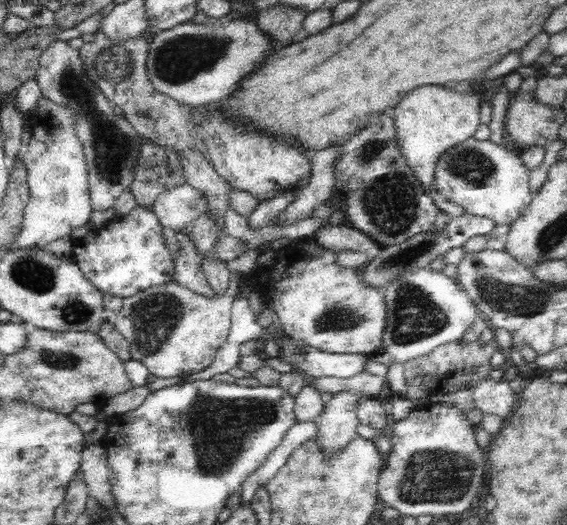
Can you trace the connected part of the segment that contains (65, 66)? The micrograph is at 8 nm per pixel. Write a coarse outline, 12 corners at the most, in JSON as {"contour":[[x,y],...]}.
{"contour":[[58,40],[36,78],[76,113],[91,208],[111,208],[135,180],[144,138]]}

